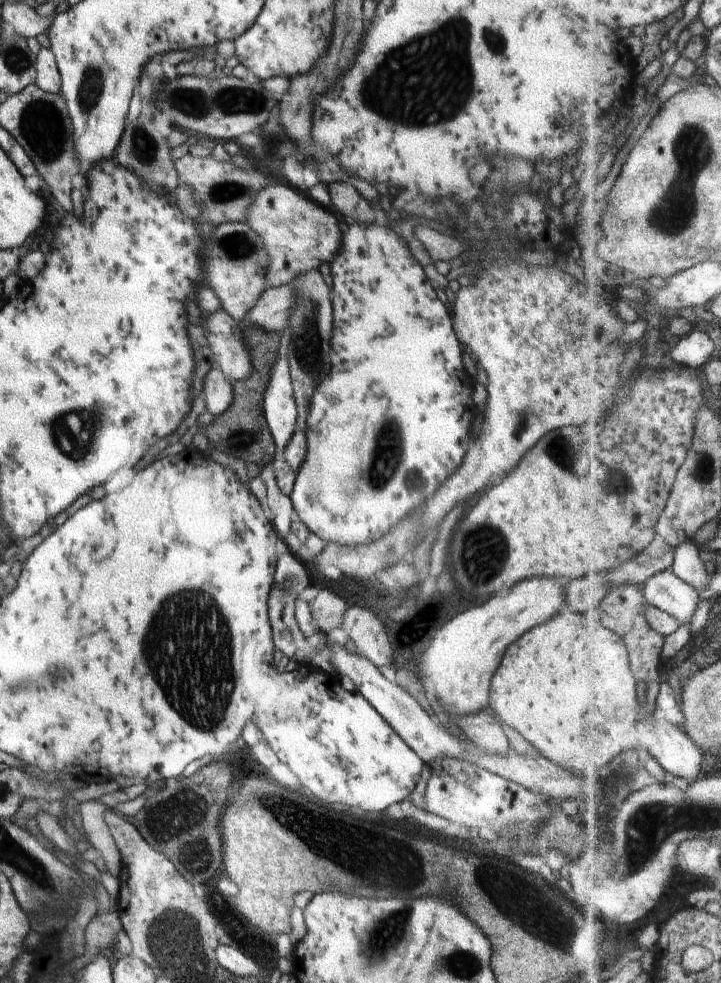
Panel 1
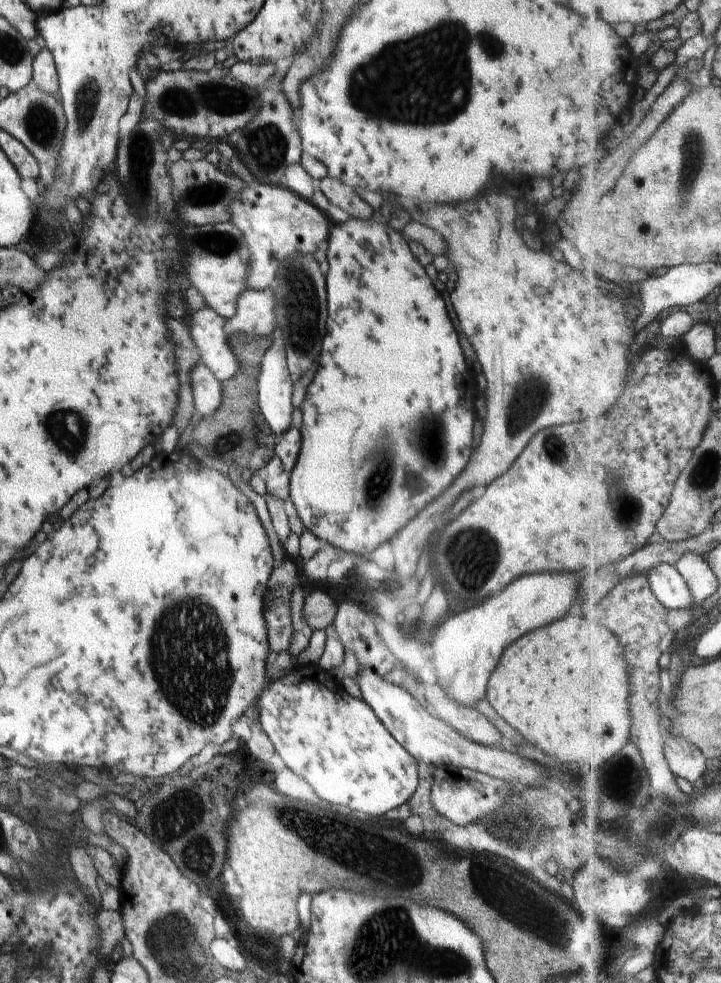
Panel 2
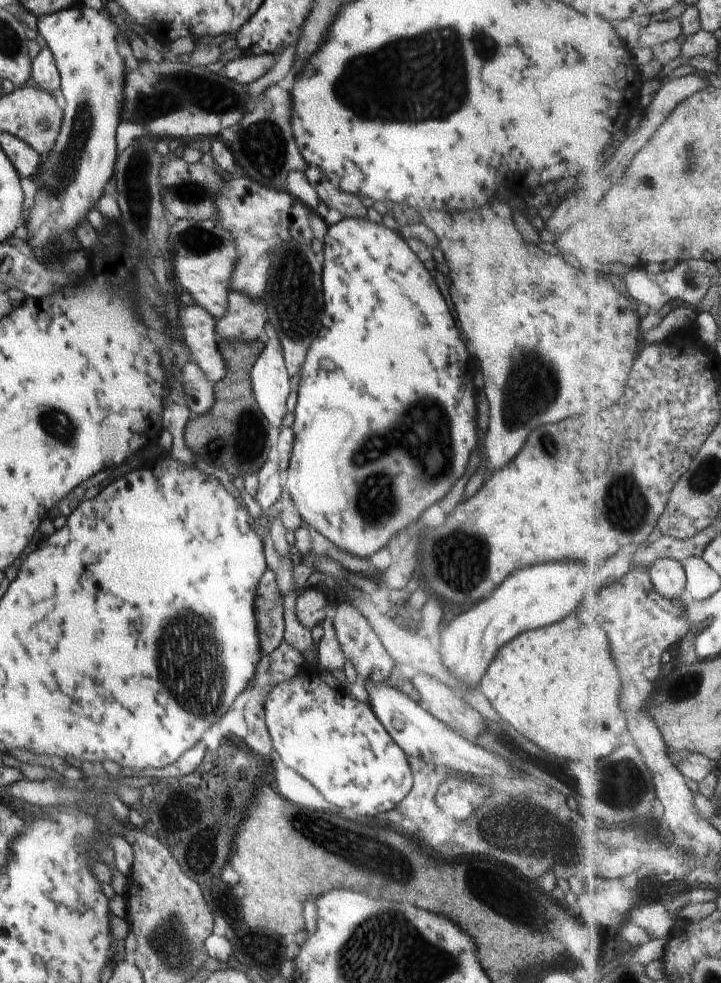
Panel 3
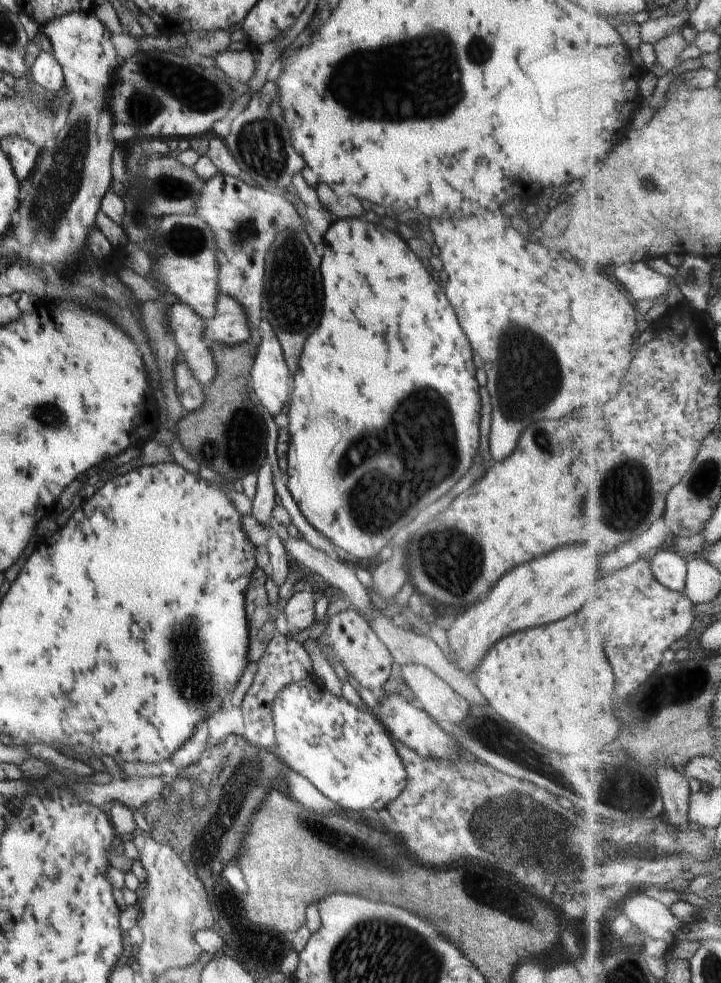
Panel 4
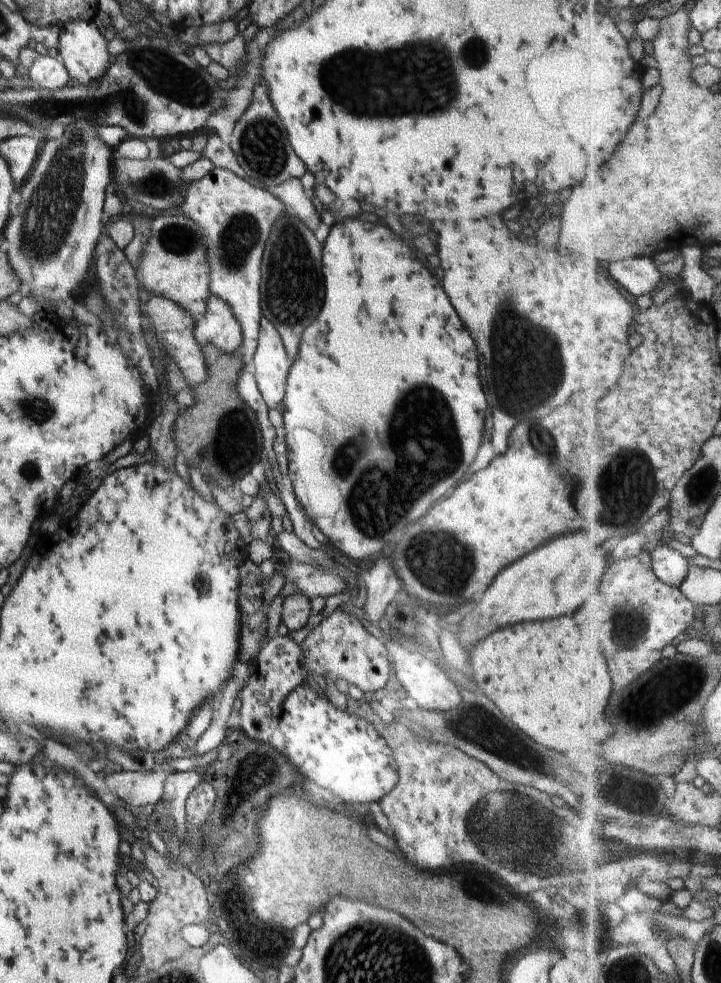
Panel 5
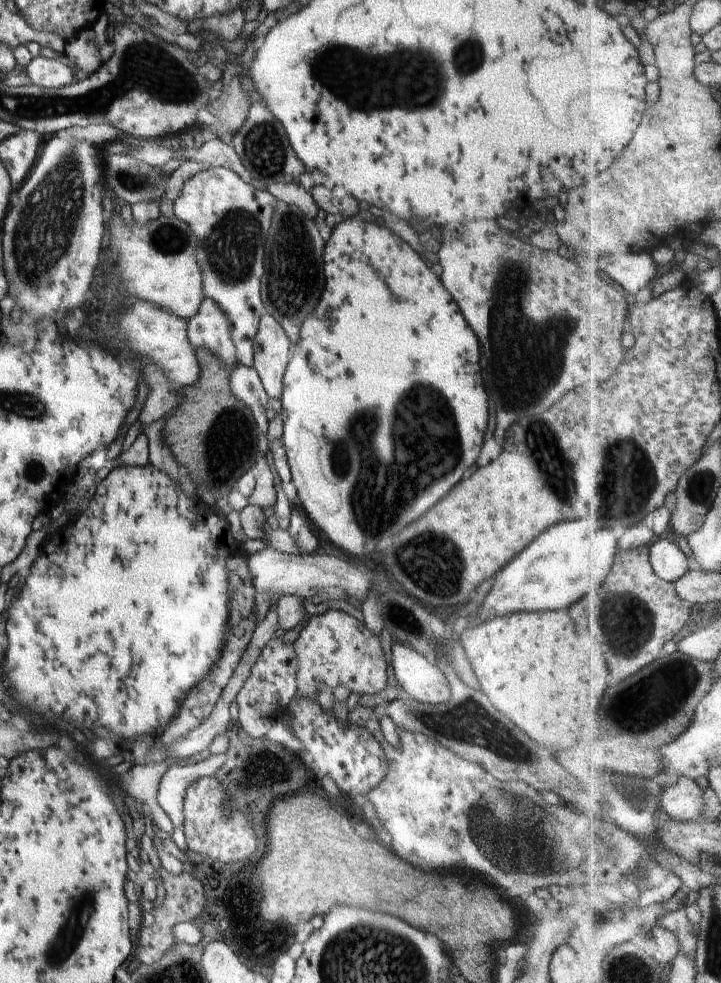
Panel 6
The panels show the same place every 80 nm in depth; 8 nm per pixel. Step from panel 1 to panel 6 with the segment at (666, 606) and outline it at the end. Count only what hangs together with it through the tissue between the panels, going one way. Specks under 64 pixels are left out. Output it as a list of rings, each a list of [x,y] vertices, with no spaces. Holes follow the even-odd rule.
[[[666,539],[658,540],[651,547],[651,562],[656,573],[672,583],[684,578],[694,565],[676,542]]]

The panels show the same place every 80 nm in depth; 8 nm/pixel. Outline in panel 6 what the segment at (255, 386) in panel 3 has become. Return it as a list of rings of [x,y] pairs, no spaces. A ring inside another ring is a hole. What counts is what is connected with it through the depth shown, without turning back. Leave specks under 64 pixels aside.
[[[272,314],[260,318],[254,337],[254,368],[271,401],[283,394],[284,372],[291,360],[290,338]]]

